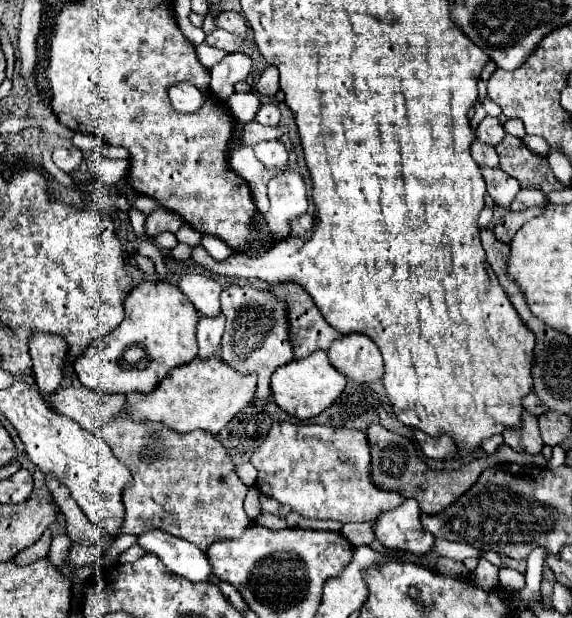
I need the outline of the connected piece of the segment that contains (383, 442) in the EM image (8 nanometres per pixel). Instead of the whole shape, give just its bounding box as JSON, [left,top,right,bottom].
[366,424,546,514]

